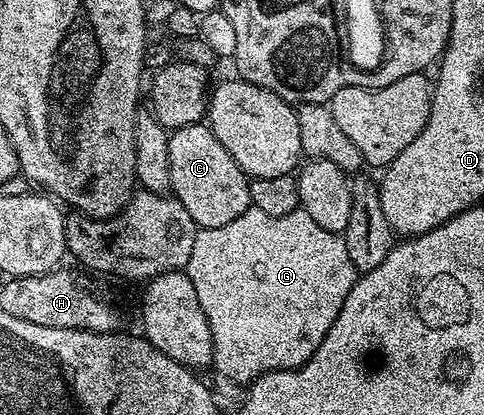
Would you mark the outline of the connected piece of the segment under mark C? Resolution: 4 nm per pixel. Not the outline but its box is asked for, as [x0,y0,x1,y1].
[168,125,250,230]

